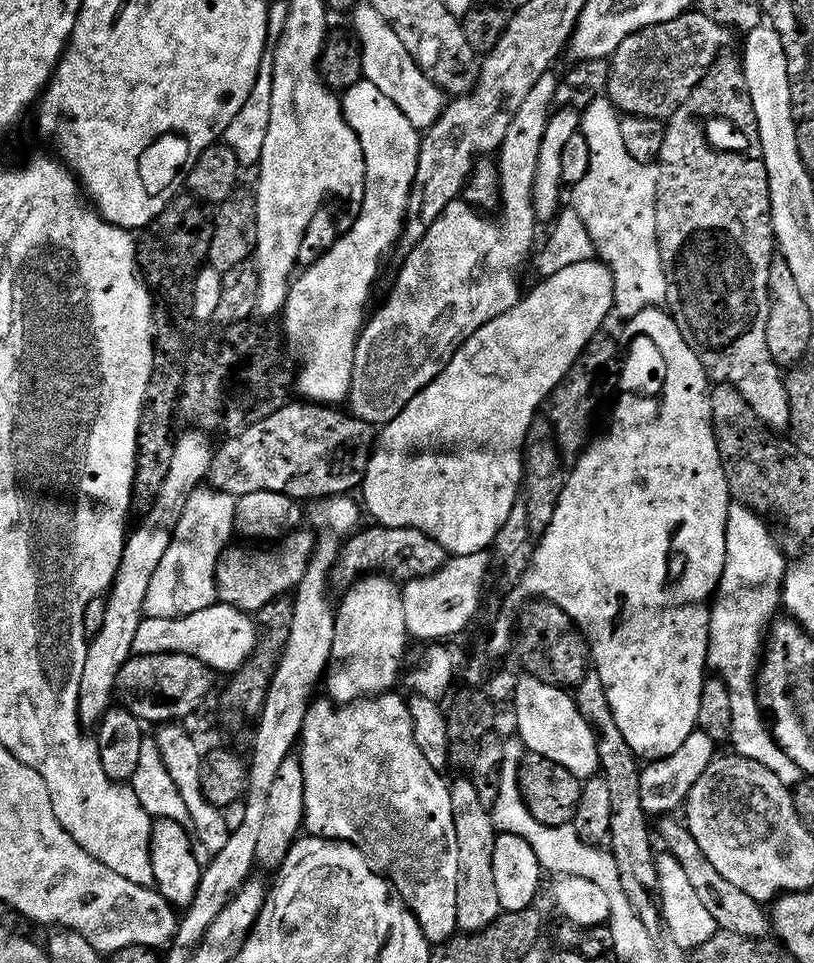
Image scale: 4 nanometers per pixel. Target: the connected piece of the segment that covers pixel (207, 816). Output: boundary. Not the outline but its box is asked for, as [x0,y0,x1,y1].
[154,722,232,854]

